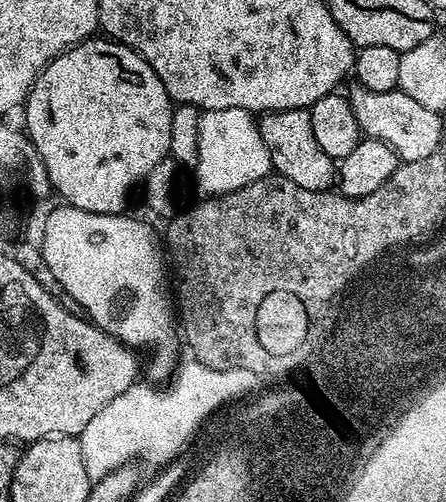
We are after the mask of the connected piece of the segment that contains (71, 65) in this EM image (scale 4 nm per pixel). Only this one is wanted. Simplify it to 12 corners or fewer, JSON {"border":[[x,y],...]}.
{"border":[[111,39],[41,69],[22,106],[53,190],[124,213],[169,156],[174,102]]}

